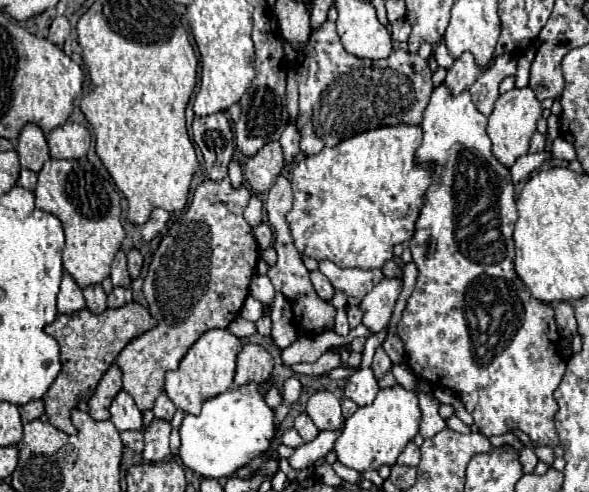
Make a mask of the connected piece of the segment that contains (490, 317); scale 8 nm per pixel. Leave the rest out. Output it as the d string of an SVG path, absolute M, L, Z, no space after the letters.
M445 84L435 88L421 128L423 142L415 152L415 164L431 164L433 172L431 184L423 194L415 234L409 242L419 276L403 310L403 322L397 326L405 348L405 362L417 380L427 382L431 388L449 388L485 436L521 430L535 446L555 448L559 438L553 422L557 412L553 392L565 374L565 360L559 352L553 308L535 300L513 270L513 224L517 222L517 210L509 168L493 156L485 130L487 118L473 106L469 92L451 96Z

